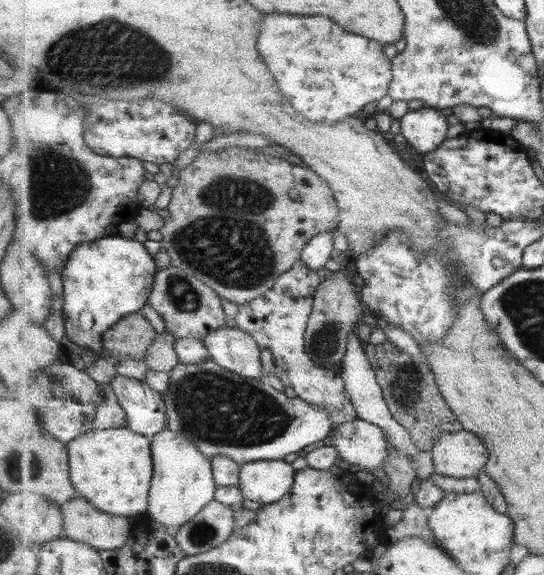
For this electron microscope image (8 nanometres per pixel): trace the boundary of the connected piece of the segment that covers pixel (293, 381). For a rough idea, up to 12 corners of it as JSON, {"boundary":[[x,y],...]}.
{"boundary":[[302,260],[240,305],[236,326],[272,352],[280,380],[328,410],[358,413],[340,372],[318,366],[305,335],[324,278]]}

